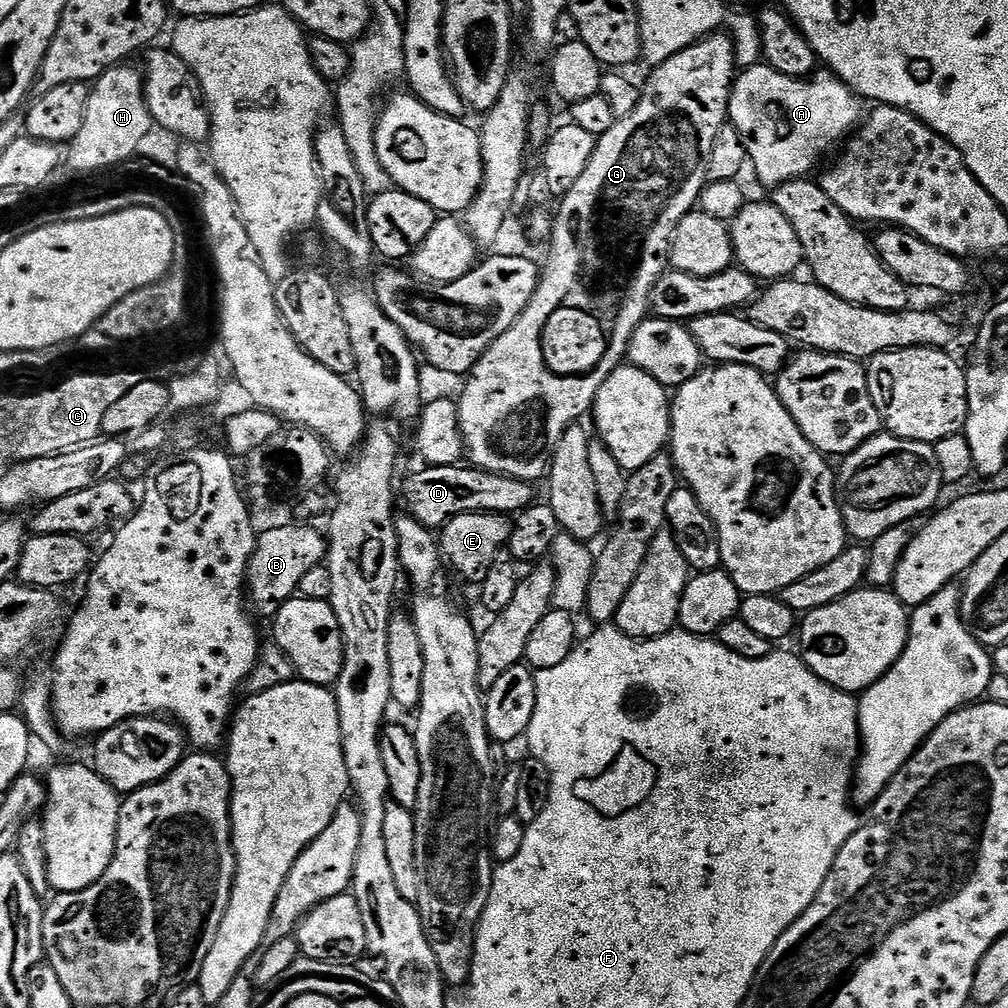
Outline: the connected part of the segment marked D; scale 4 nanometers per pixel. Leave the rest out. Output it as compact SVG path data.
M424 466L404 484L404 504L407 515L413 516L427 528L439 530L444 524L458 514L467 512L503 512L515 514L534 503L533 485L526 480L499 476L493 472L483 472L478 467Z

